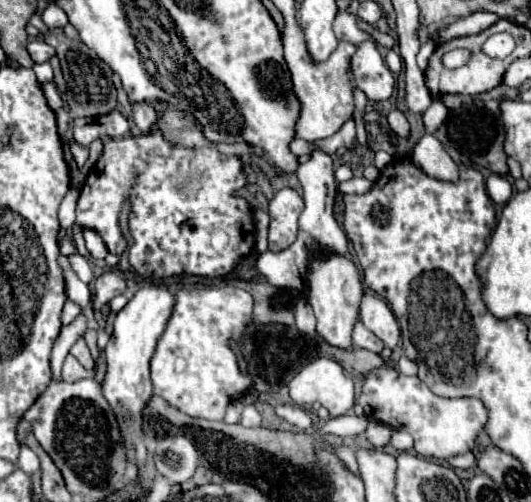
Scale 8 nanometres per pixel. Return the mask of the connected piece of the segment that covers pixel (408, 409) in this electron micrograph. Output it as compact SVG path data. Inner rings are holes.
M381 365L377 371L365 375L357 403L365 409L367 417L383 421L397 431L405 431L415 439L415 453L421 457L447 459L451 455L467 453L475 447L475 439L487 421L485 405L479 399L443 399L429 391L417 377L407 377L391 365ZM445 403L445 417L441 407Z

